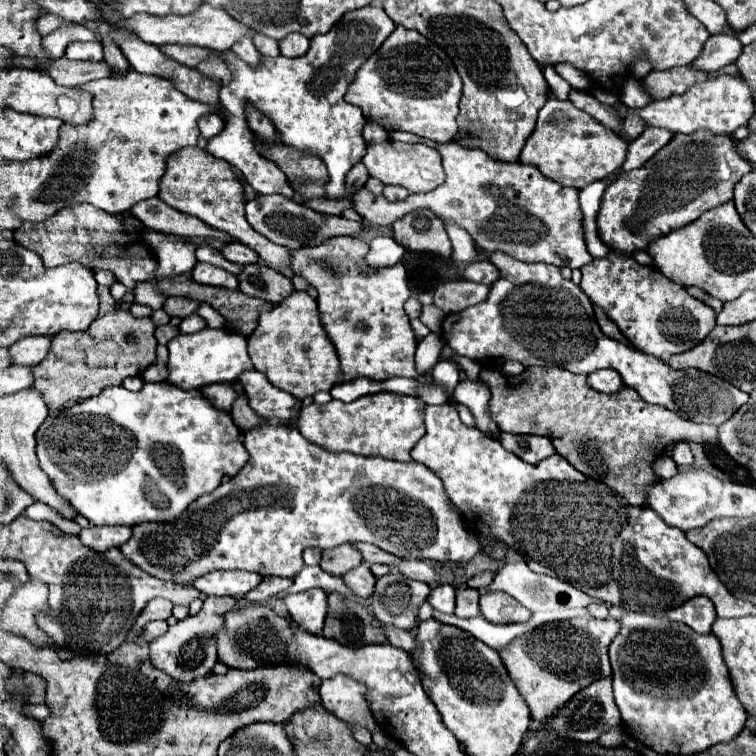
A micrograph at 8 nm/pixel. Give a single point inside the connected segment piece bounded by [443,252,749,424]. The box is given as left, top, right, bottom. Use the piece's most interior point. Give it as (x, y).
(533, 315)

